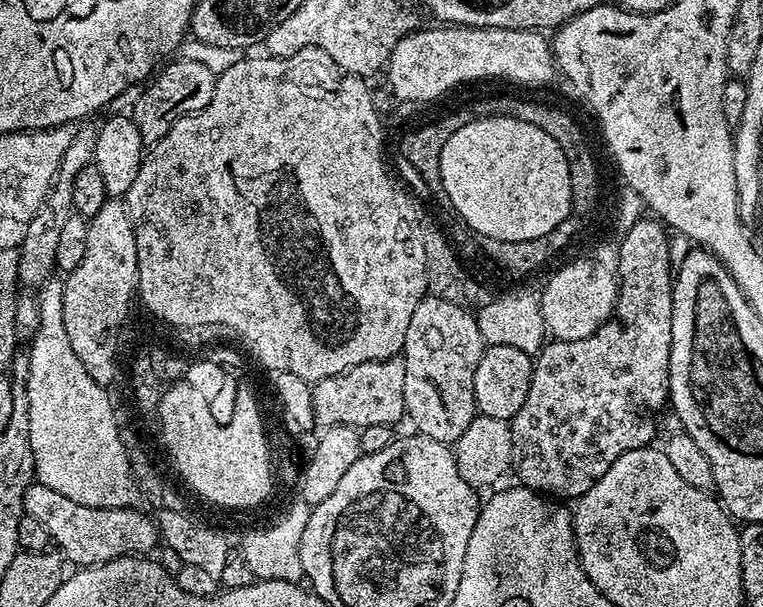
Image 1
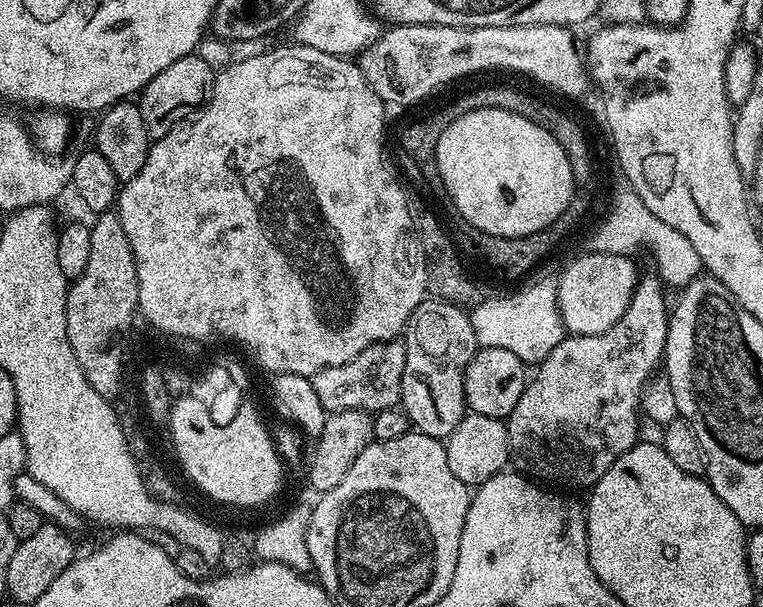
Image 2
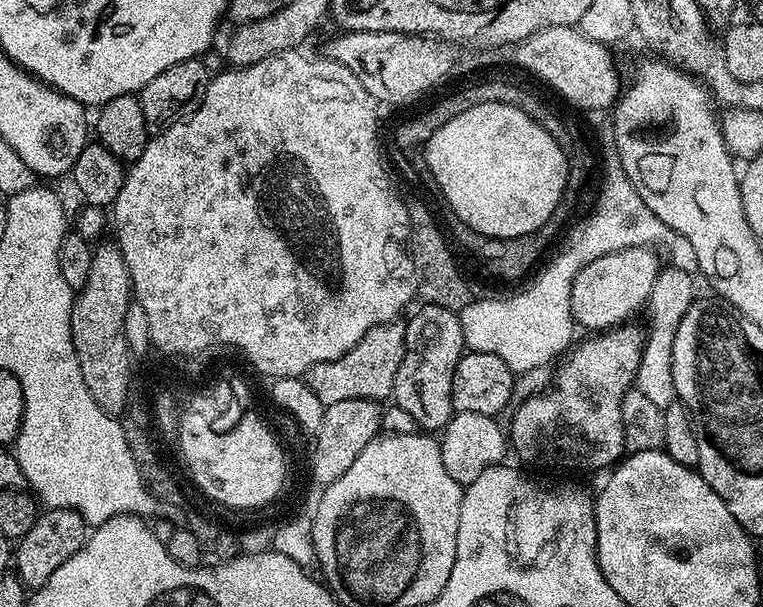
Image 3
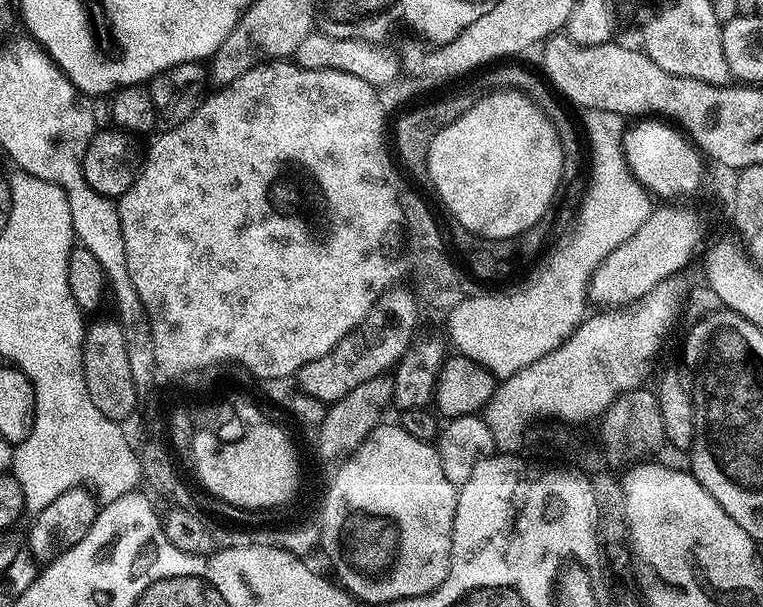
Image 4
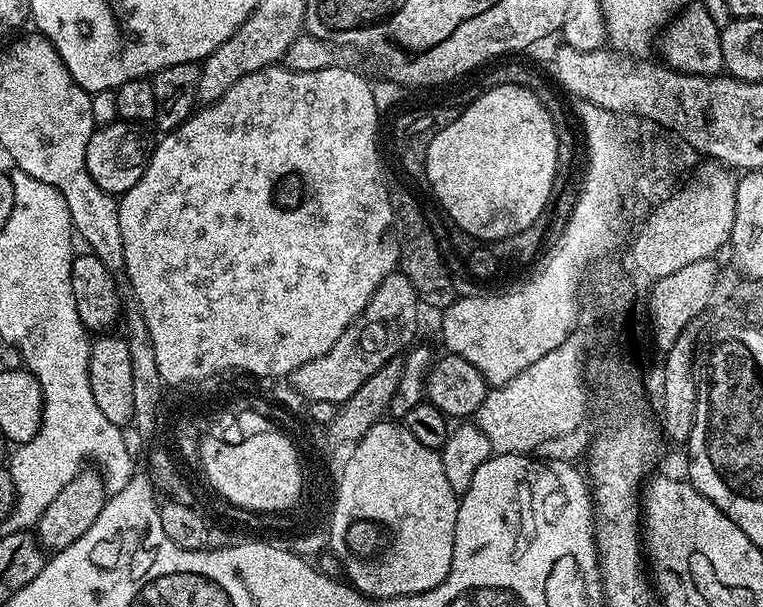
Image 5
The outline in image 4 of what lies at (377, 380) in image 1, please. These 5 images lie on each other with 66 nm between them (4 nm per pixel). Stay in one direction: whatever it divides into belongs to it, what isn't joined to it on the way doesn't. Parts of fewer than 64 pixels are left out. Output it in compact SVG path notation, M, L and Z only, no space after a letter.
M404 286L388 289L372 307L368 317L353 332L346 334L342 342L322 354L322 358L314 358L314 362L306 362L306 366L299 368L294 377L299 391L305 396L313 396L327 406L350 394L350 390L362 386L362 382L370 382L376 376L383 376L395 369L396 363L400 361L402 354L406 354L418 332L418 300L409 289L408 292Z

